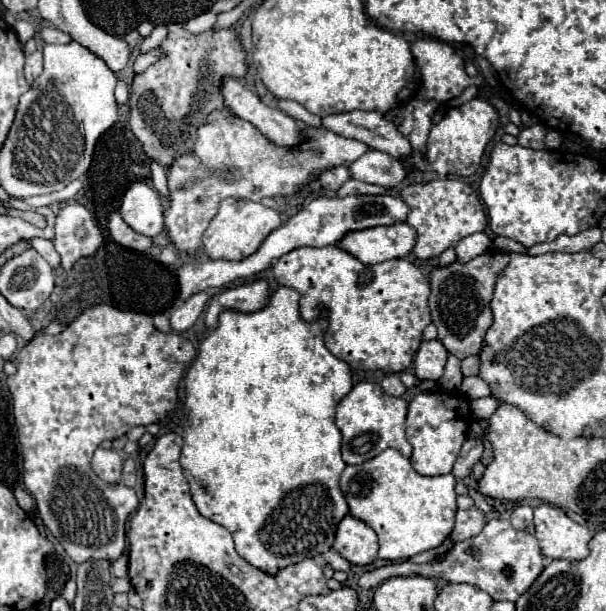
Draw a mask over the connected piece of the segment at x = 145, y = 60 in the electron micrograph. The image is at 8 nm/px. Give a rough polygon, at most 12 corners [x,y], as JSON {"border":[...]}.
{"border":[[159,48],[141,54],[133,64],[133,76],[145,72],[159,56]]}

